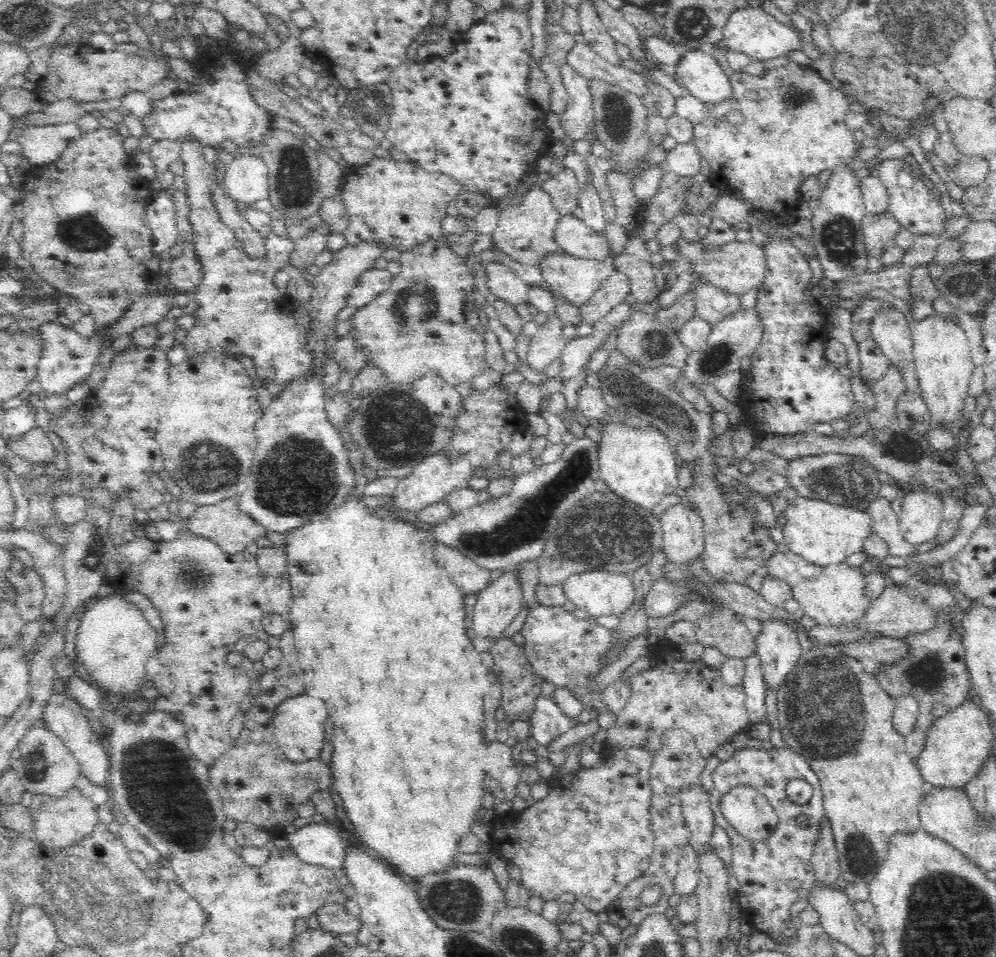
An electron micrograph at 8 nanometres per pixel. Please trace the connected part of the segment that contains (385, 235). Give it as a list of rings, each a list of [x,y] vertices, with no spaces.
[[[374,157],[368,165],[354,168],[345,176],[341,186],[341,197],[345,202],[350,224],[343,232],[348,245],[360,244],[362,240],[381,240],[387,248],[397,249],[401,252],[412,250],[414,246],[424,244],[436,238],[442,232],[441,225],[447,215],[446,205],[463,191],[462,185],[450,175],[444,173],[429,173],[420,168],[412,160],[395,161]]]

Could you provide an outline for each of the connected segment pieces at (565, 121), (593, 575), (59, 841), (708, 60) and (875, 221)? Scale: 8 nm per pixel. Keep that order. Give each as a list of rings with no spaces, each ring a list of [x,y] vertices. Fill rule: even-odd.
[[[564,64],[559,70],[569,94],[566,110],[560,114],[560,124],[572,140],[584,140],[586,134],[595,128],[590,81],[579,76],[568,64]]]
[[[588,570],[571,574],[562,584],[565,596],[578,609],[584,609],[586,614],[600,616],[614,614],[620,616],[634,604],[635,586],[631,580],[631,575],[612,571]]]
[[[72,787],[64,796],[48,796],[37,794],[32,804],[27,808],[32,815],[34,828],[30,836],[49,849],[66,849],[77,844],[84,837],[90,835],[100,823],[98,806],[80,794],[78,788]]]
[[[689,49],[683,51],[681,59],[678,68],[672,73],[678,82],[688,90],[688,94],[695,96],[709,106],[728,100],[732,96],[730,78],[724,74],[724,70],[712,55],[706,54],[701,49]]]
[[[889,210],[884,214],[867,214],[862,220],[861,227],[866,260],[881,259],[885,248],[895,244],[895,236],[901,228]]]

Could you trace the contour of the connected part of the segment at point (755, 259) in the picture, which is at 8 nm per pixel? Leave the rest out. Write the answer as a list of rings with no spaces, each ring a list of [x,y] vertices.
[[[682,237],[677,240],[679,254],[691,261],[688,274],[701,275],[697,284],[715,284],[728,294],[743,295],[752,288],[759,288],[767,272],[767,256],[762,246],[754,241],[734,241],[724,246],[706,251],[702,243],[692,243]]]

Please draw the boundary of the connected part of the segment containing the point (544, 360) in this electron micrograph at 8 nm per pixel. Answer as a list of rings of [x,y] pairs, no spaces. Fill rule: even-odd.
[[[556,312],[547,316],[537,333],[531,337],[528,345],[526,363],[537,372],[545,370],[561,355],[566,346],[566,339],[562,333],[563,320]]]

